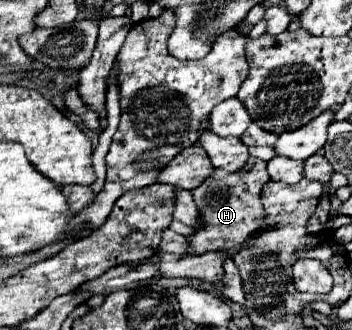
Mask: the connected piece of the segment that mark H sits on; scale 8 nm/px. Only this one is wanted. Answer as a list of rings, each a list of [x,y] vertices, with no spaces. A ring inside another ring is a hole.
[[[250,156],[250,162],[246,162],[246,166],[238,174],[216,168],[214,174],[200,186],[200,190],[192,190],[206,226],[188,238],[192,244],[190,254],[202,254],[210,250],[238,250],[242,242],[264,232],[266,222],[262,222],[262,218],[266,216],[266,212],[260,202],[260,192],[268,180],[270,174],[266,170],[266,162]]]

